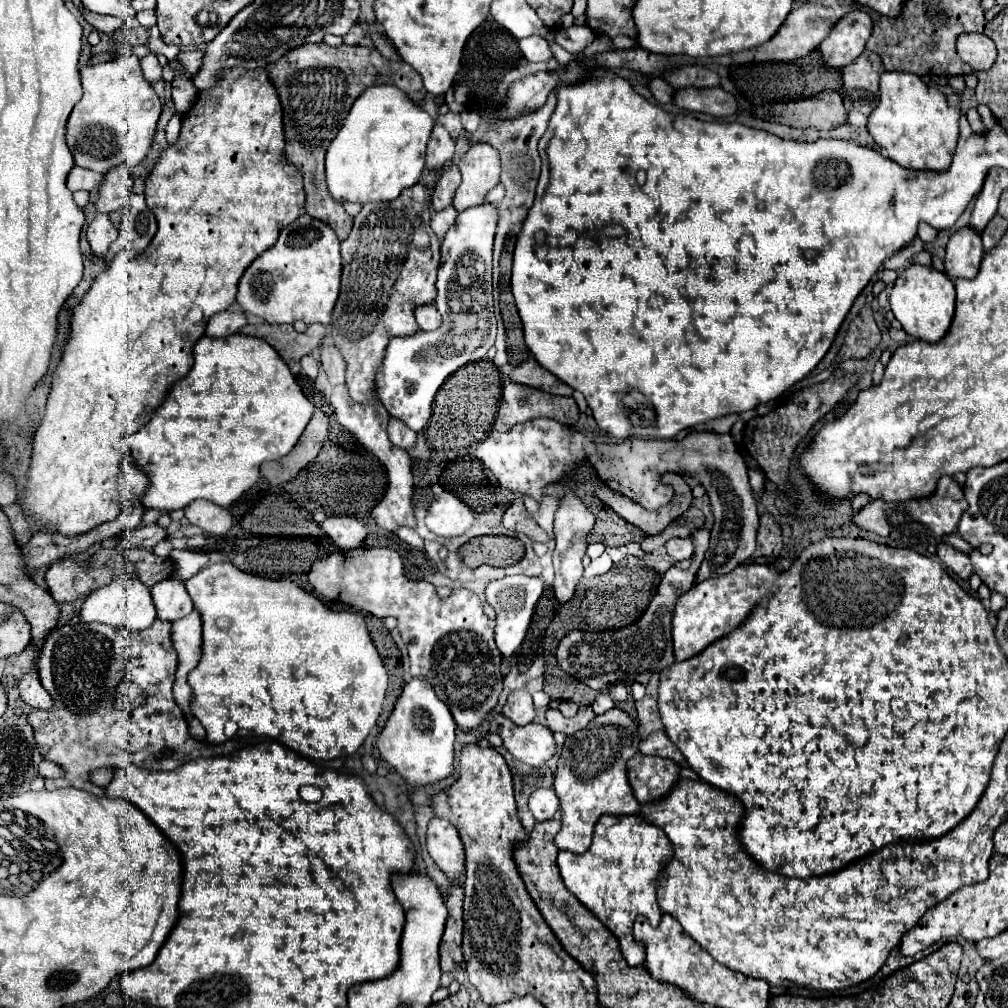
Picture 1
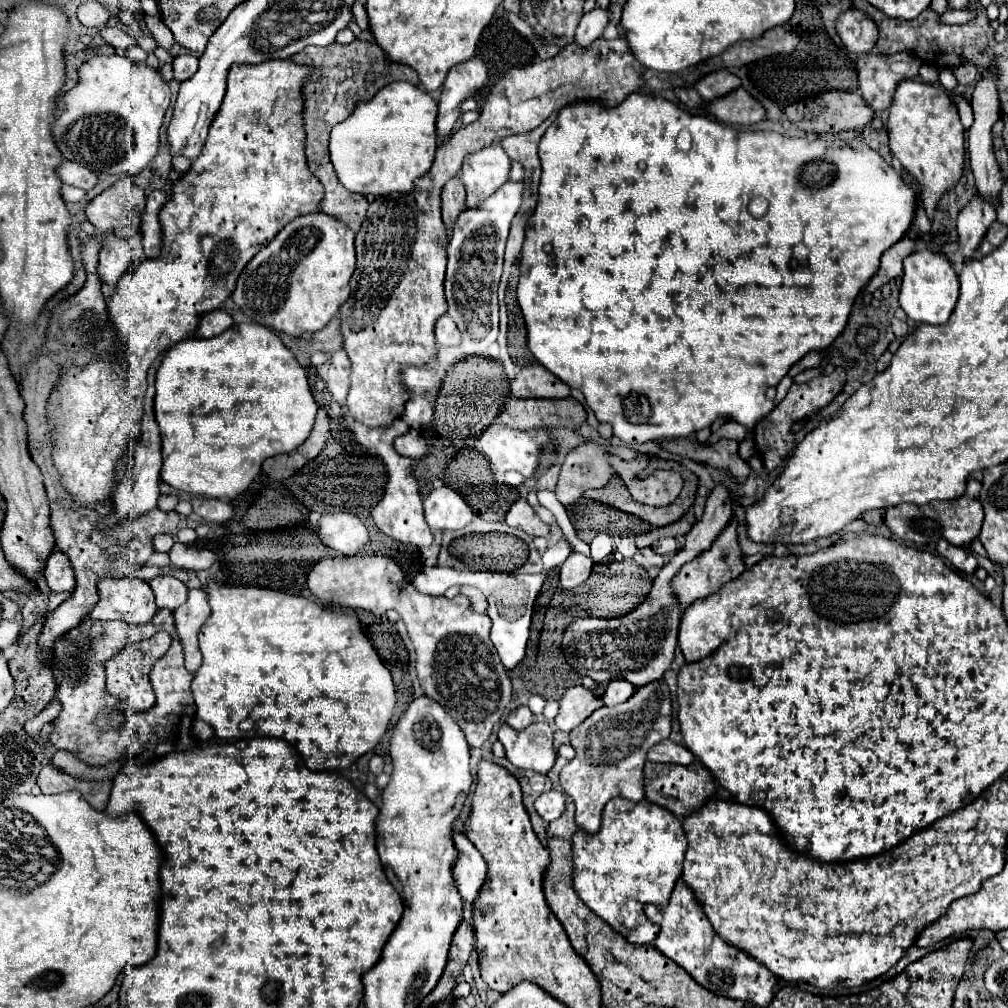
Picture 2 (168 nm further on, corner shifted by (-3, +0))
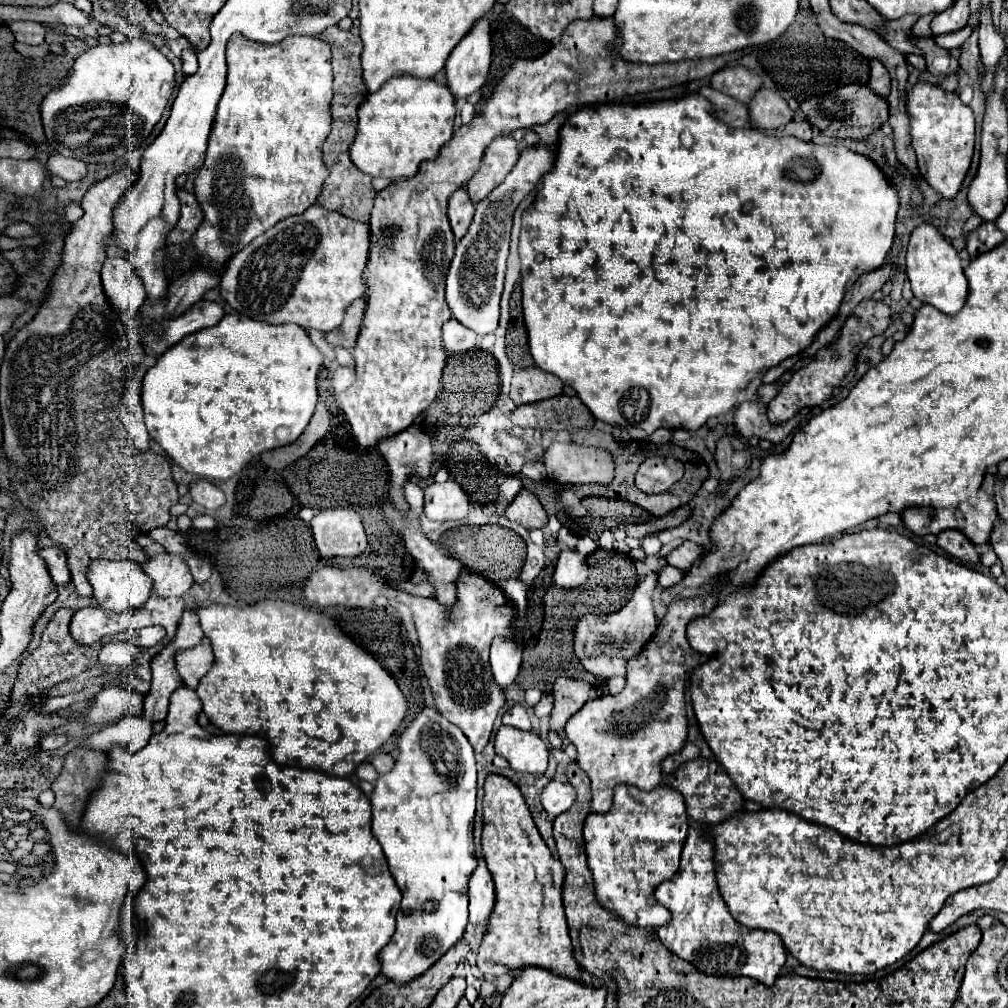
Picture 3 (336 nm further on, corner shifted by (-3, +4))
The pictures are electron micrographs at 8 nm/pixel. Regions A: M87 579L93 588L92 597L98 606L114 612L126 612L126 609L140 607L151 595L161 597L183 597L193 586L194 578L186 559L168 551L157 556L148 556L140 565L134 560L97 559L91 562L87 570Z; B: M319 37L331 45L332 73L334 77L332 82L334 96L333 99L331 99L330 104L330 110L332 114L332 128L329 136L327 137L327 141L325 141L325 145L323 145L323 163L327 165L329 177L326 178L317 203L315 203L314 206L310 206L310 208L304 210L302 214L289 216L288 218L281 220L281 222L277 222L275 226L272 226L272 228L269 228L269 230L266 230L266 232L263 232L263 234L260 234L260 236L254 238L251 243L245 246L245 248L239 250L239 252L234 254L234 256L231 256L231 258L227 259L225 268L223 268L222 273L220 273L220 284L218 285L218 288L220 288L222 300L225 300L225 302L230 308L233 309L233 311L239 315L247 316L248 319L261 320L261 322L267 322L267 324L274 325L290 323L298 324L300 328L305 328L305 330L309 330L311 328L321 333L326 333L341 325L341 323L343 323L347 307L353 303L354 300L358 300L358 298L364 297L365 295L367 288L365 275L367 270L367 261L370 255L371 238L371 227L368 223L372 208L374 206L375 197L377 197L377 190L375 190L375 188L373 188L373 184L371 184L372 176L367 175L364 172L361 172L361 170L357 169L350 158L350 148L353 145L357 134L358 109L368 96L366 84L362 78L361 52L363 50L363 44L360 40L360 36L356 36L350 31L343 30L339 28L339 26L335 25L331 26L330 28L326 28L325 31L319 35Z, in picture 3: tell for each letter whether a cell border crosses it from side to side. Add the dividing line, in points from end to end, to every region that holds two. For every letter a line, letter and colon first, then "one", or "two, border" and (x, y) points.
A: two, border (140, 565), (152, 580), (152, 594)
B: two, border (317, 203), (327, 209), (338, 211), (348, 217), (367, 223)

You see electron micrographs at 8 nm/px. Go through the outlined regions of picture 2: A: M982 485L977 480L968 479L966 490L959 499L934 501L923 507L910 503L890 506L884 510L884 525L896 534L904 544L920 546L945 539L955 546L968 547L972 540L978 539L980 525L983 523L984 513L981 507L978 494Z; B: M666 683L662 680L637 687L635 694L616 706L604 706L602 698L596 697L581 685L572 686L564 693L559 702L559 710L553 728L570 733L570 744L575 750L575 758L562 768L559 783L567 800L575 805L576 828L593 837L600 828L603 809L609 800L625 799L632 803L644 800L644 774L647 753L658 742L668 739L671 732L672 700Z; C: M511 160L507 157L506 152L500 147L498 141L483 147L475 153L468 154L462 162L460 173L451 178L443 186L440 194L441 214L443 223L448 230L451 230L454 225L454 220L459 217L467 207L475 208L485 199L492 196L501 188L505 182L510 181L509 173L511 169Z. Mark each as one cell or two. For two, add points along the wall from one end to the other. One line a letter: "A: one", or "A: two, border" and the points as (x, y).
A: one
B: two, border (603, 704), (583, 719), (570, 732)
C: two, border (460, 173), (460, 179), (465, 191), (465, 203), (468, 206)

